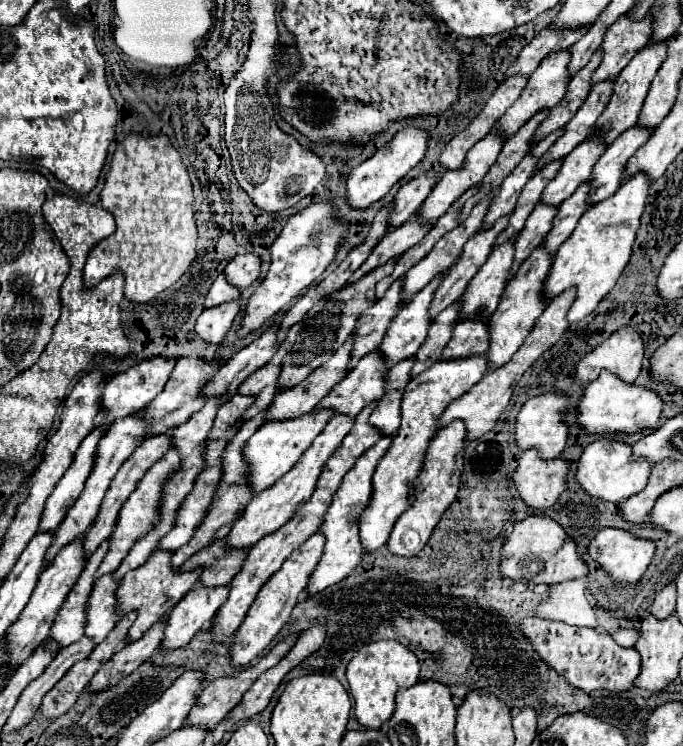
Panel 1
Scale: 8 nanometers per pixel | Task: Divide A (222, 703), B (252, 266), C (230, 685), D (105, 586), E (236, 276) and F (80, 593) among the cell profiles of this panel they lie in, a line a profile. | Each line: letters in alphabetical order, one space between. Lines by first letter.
A C
B E
D
F

